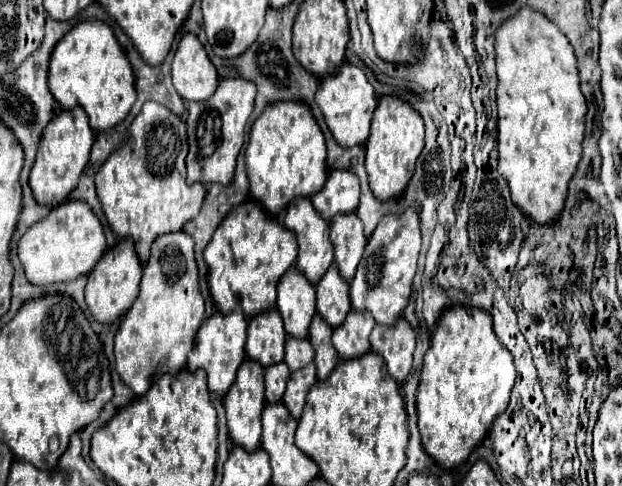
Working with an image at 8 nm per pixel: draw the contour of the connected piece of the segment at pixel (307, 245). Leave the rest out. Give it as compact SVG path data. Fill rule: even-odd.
M298 197L288 203L286 215L284 215L284 225L290 231L294 231L298 237L296 267L306 275L306 279L310 279L310 283L316 285L334 259L334 251L332 251L332 243L330 243L330 223L326 219L322 219L322 215L318 215L318 211L314 211L314 205L310 203L308 197Z

